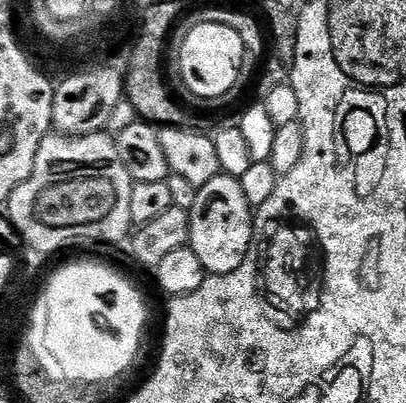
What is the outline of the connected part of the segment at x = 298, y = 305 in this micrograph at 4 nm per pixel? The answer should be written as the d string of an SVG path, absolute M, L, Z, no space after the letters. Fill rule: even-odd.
M287 220L274 228L267 248L267 268L265 264L261 272L261 295L273 322L281 330L295 332L309 314L319 314L329 302L321 299L327 296L327 248L323 248L323 236L319 236L315 223Z

